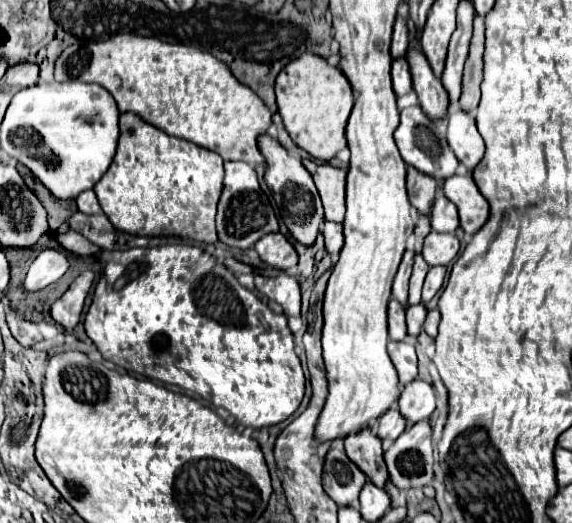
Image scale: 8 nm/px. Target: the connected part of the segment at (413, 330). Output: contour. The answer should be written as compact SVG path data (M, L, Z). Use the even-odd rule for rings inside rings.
M423 302L407 308L407 330L409 330L411 336L419 334L421 326L425 322L425 316L427 316L427 306Z

